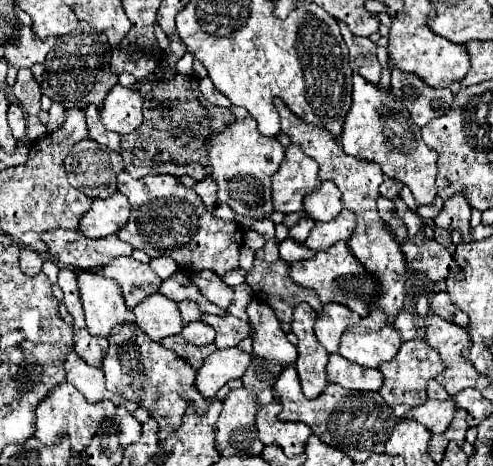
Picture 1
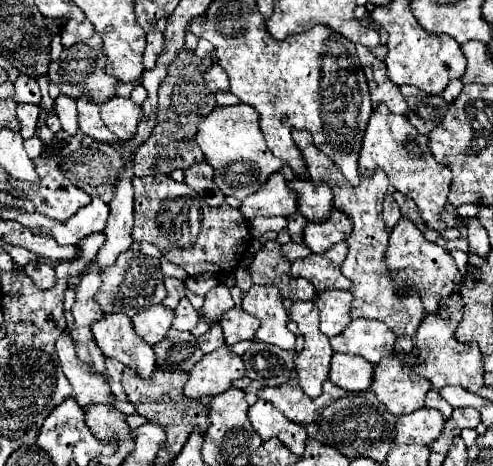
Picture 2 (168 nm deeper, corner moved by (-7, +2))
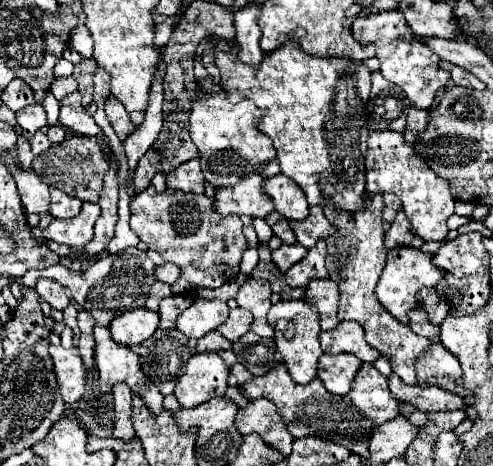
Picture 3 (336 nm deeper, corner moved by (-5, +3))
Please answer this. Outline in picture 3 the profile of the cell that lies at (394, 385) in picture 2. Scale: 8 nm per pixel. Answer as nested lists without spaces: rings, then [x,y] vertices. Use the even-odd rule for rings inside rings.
[[[362,364],[358,376],[354,378],[354,388],[348,394],[364,416],[372,418],[376,424],[394,420],[400,414],[400,402],[392,396],[388,378],[382,376],[372,364]]]

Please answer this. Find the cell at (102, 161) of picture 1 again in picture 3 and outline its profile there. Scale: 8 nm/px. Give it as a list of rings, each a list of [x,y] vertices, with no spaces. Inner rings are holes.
[[[72,136],[60,144],[52,144],[44,154],[34,158],[32,168],[46,180],[48,186],[54,186],[70,196],[78,196],[84,202],[98,202],[104,176],[110,168],[110,156],[104,146],[90,136]]]

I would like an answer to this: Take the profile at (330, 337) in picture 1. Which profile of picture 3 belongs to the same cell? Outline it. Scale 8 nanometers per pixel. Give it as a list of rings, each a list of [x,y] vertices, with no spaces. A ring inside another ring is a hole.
[[[312,280],[306,286],[304,300],[318,308],[322,330],[332,330],[338,320],[338,284],[334,280]]]

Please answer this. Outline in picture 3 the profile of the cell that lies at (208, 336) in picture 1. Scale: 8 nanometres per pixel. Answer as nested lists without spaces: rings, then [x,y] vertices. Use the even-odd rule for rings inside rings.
[[[218,330],[202,336],[196,344],[196,352],[220,352],[232,348],[232,342],[228,342],[224,336],[220,336]]]

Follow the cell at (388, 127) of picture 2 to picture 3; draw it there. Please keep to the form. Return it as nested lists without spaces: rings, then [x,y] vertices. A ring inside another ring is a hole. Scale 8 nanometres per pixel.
[[[382,130],[372,132],[368,138],[366,154],[366,192],[394,192],[402,200],[402,208],[410,218],[412,230],[424,240],[444,240],[448,234],[446,220],[454,214],[454,198],[450,194],[448,182],[434,174],[426,166],[422,156],[416,154],[416,148],[404,140],[400,132]]]

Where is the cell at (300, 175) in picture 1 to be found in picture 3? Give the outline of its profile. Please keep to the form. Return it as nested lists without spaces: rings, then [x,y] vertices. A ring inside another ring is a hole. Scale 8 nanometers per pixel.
[[[254,174],[242,178],[240,184],[220,188],[214,196],[214,206],[220,214],[236,214],[236,216],[252,216],[252,218],[264,218],[270,212],[274,212],[274,200],[264,190],[266,176]]]

